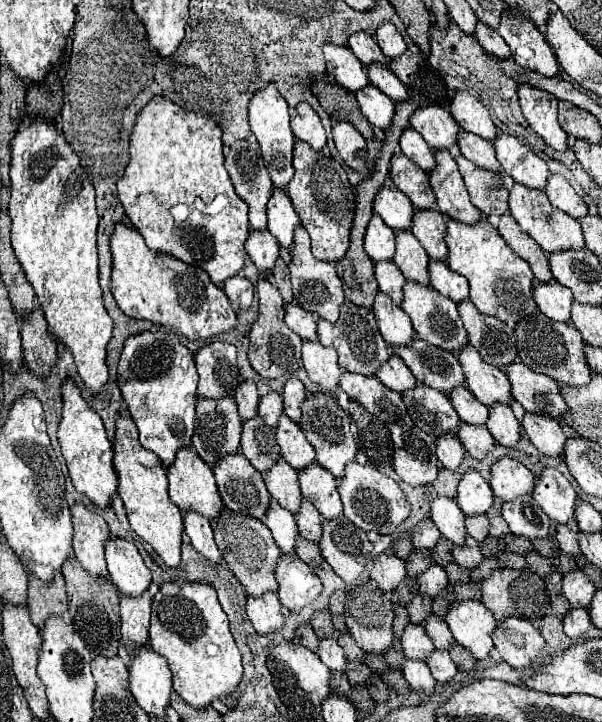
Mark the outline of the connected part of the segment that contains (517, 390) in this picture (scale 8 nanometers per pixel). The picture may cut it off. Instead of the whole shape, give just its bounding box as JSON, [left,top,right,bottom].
[505,362,567,420]

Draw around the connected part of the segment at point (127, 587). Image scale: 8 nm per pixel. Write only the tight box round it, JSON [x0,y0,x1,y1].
[105,536,151,596]

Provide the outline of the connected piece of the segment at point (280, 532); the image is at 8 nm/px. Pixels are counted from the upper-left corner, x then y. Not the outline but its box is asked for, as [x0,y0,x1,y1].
[263,498,297,554]

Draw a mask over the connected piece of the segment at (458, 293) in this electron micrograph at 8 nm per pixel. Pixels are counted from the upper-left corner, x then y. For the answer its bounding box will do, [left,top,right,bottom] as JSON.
[429,260,469,302]

